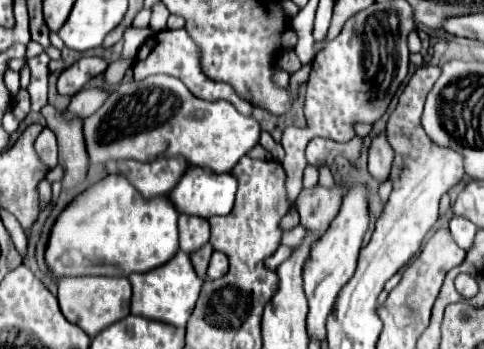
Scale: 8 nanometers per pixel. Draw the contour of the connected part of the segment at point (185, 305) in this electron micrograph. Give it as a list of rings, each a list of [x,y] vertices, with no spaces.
[[[179,251],[169,263],[149,271],[149,273],[133,273],[129,277],[131,285],[133,285],[133,299],[131,299],[131,313],[133,315],[141,315],[147,319],[155,319],[155,321],[163,321],[175,327],[185,327],[195,301],[201,293],[201,285],[203,279],[195,273],[191,259],[187,253]]]

